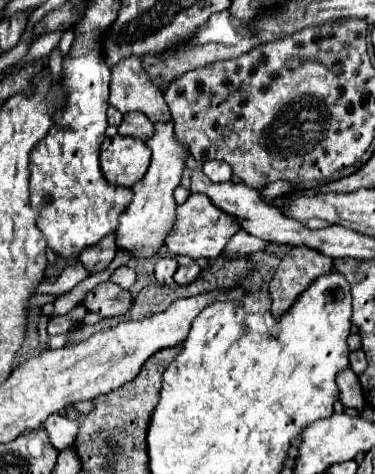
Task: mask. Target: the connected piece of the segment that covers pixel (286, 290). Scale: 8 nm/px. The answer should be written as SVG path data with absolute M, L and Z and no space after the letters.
M305 245L289 249L289 253L281 259L271 283L271 299L273 313L281 315L289 305L297 299L297 295L307 289L307 285L333 269L333 259Z

